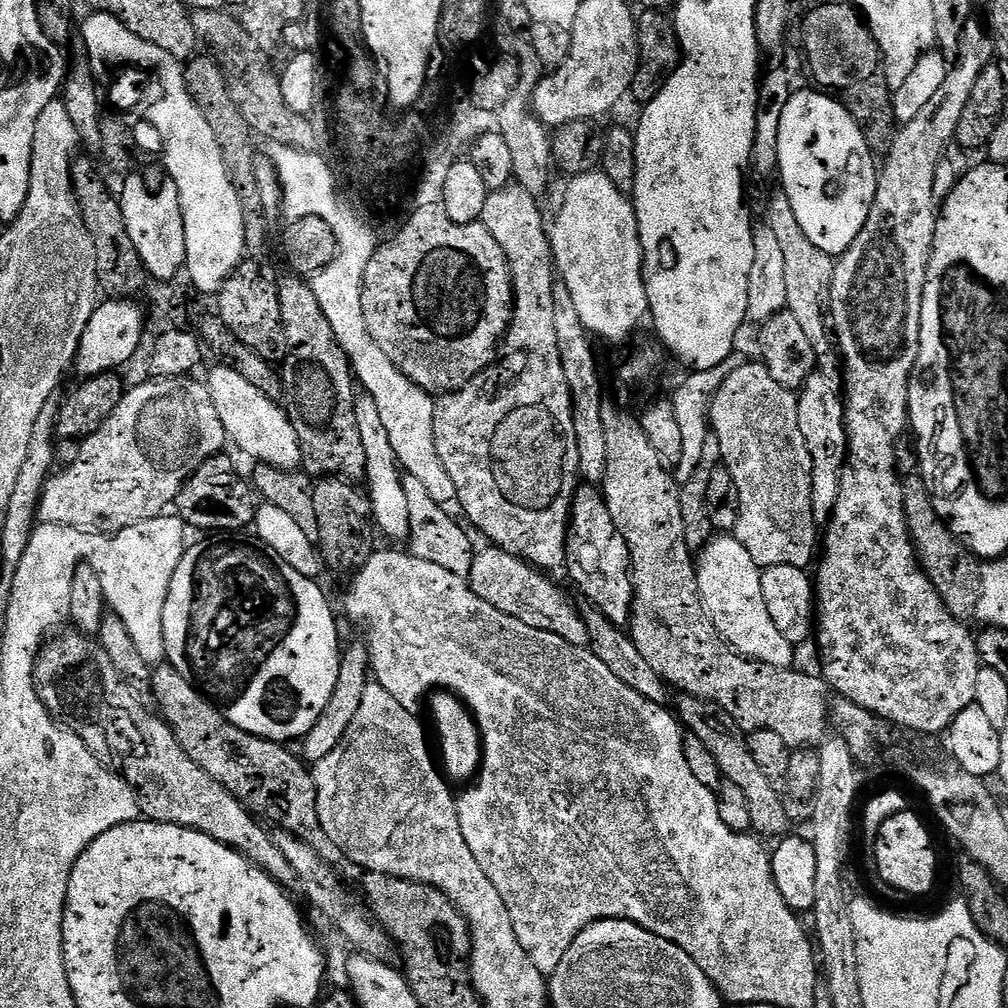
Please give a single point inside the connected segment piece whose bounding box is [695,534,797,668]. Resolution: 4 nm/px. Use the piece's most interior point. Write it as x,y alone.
730,586

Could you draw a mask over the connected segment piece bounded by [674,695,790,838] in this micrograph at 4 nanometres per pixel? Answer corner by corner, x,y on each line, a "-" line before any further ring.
681,695
679,699
676,708
674,707
674,712
681,725
691,735
697,736
702,742
702,746
706,746
706,750
710,750
710,754
714,754
714,758
718,758
718,770
721,777
734,782
734,786
740,787
746,794
746,803
750,806
752,832
761,837
783,838
789,835
790,821
786,814
784,796
776,793
779,792
777,785
770,783
766,774
762,774
760,767
754,763
744,729
738,726
738,722
734,722
734,718
730,718
730,714
726,714
726,710
722,710
714,702
686,695

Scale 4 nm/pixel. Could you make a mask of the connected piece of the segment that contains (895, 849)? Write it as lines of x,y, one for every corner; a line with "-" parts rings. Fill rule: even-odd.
912,810
894,814
878,830
874,859
874,868
881,878
894,890
905,891
911,898
926,895
936,884
936,848
932,845
932,836
928,833
927,826
912,813

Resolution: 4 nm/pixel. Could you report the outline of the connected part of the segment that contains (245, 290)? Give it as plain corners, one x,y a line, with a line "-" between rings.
251,258
245,259
234,269
215,300
220,307
220,320
230,326
230,334
234,334
238,342
250,346
254,354
258,354
273,366
284,361
288,356
288,343
280,309
280,290
275,283
268,281
267,274

